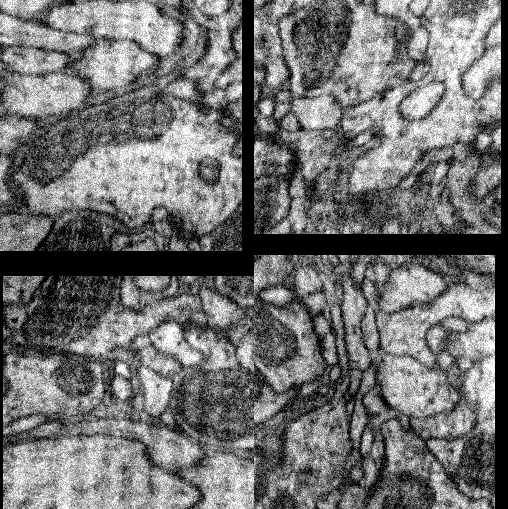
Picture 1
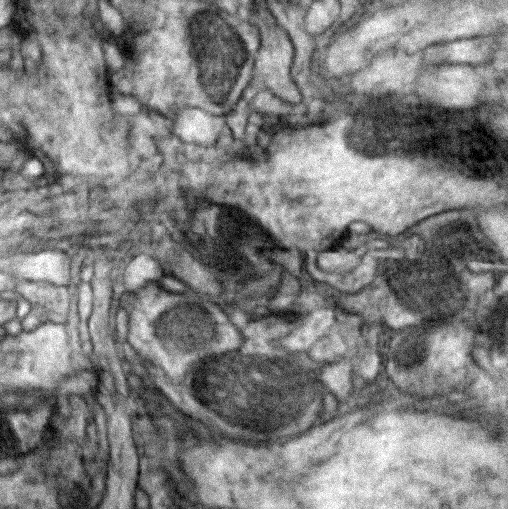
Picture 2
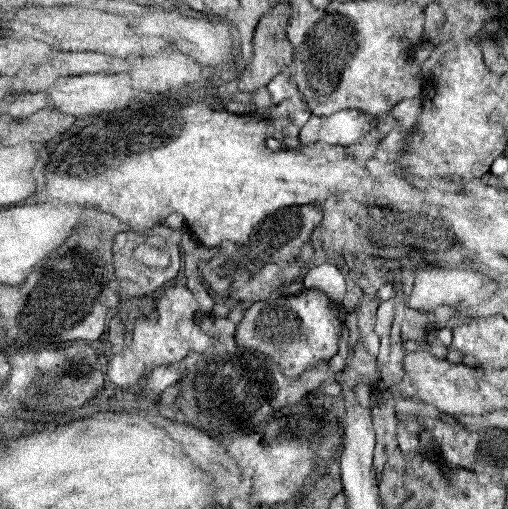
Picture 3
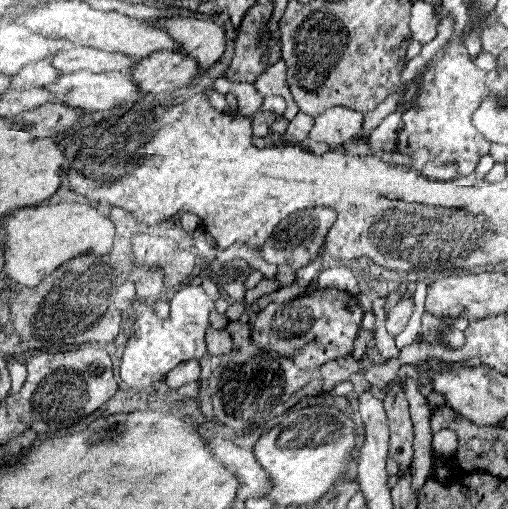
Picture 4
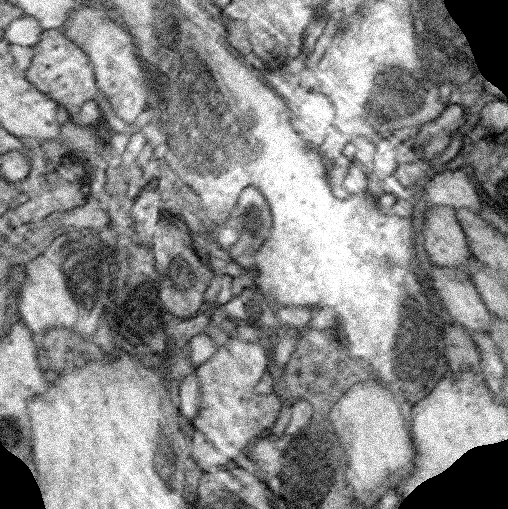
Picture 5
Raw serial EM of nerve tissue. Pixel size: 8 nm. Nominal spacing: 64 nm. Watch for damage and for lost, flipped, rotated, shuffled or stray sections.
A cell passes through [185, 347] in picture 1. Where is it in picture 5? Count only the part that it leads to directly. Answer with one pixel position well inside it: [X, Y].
[201, 346]

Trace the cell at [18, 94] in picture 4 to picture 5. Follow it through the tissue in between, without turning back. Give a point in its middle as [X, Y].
[492, 367]

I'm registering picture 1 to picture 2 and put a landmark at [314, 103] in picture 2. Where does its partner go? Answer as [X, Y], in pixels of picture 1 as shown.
[205, 82]

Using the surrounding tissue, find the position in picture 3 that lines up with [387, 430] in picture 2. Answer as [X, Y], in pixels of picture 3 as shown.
[103, 437]

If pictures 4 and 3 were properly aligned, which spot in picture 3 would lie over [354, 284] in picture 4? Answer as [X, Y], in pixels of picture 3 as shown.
[340, 282]

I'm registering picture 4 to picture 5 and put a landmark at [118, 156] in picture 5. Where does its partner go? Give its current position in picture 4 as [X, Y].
[403, 336]

